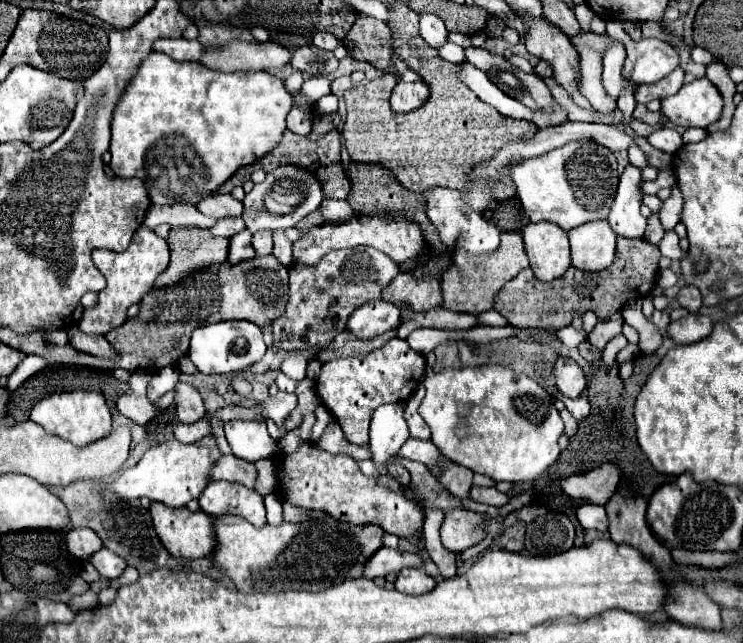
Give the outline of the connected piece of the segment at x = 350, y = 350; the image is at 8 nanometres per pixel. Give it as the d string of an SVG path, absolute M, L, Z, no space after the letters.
M395 329L383 333L383 335L375 337L375 339L369 339L369 341L355 339L351 333L343 331L343 333L339 333L335 337L335 341L327 349L319 351L315 355L315 359L319 359L321 363L329 363L331 359L341 359L341 357L347 357L347 355L367 355L367 353L383 347L383 343L387 343L393 337L395 337Z

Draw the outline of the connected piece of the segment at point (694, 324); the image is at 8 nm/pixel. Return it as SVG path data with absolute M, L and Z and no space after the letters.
M689 313L687 317L679 321L671 321L667 327L667 335L677 343L677 345L687 345L695 343L699 339L705 339L713 329L713 323L707 315L699 313Z

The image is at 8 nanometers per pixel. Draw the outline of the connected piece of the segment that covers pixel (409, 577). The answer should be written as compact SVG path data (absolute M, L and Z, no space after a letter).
M403 569L397 575L395 581L395 589L407 595L423 595L433 591L437 585L437 581L433 577L429 577L423 569Z

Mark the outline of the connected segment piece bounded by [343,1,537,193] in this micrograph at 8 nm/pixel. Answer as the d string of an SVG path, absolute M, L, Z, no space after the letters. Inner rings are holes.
M397 1L391 9L391 29L395 39L395 55L417 71L429 83L431 97L411 113L393 113L393 117L373 117L373 95L365 95L361 109L347 115L343 137L353 161L381 163L391 169L405 189L421 193L423 187L453 187L463 189L471 167L487 163L499 147L519 139L531 139L537 133L535 123L517 121L483 103L465 83L457 79L457 65L439 57L439 51L427 45L419 35L419 15ZM407 43L413 43L419 57Z

